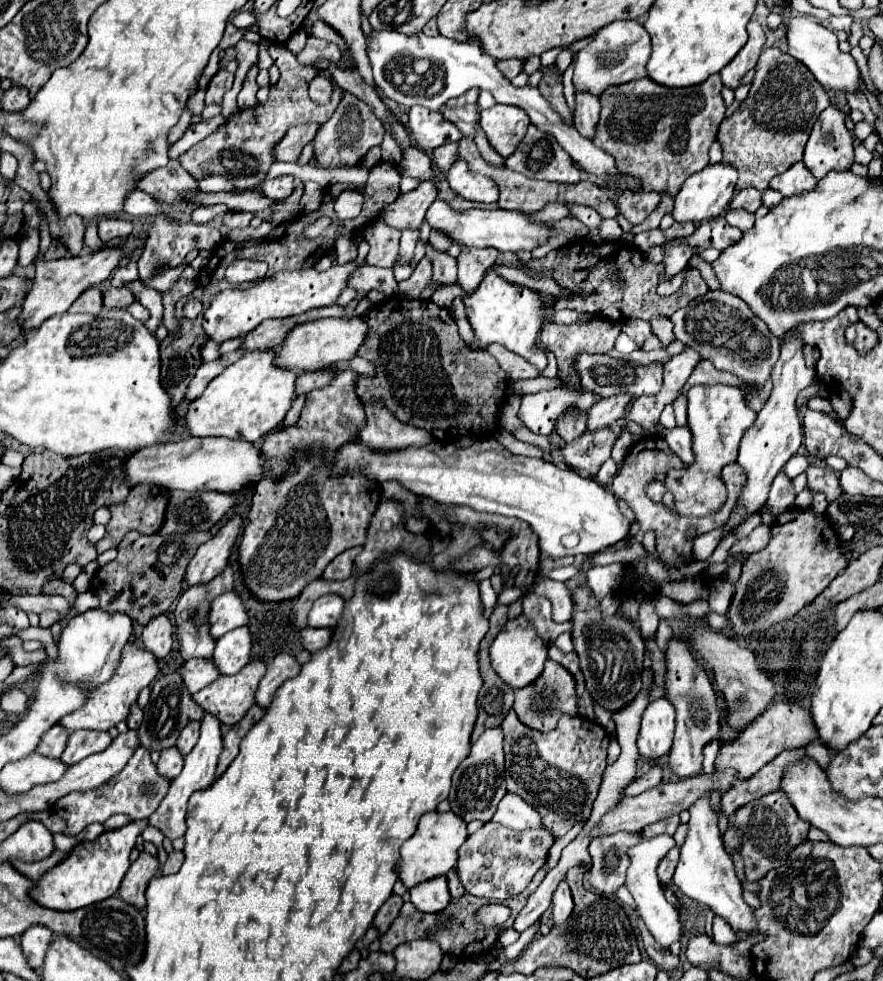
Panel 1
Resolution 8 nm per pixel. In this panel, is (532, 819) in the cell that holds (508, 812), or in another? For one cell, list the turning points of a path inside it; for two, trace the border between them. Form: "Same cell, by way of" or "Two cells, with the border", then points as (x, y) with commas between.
Same cell, by way of (508, 813)

